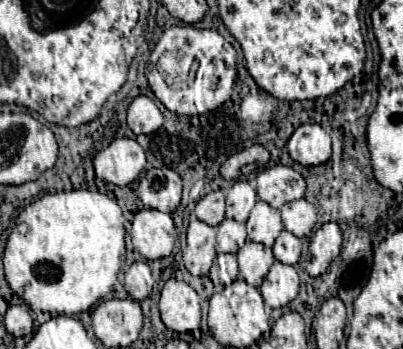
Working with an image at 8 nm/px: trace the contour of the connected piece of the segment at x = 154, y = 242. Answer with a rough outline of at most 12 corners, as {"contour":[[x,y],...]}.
{"contour":[[141,209],[131,241],[145,259],[171,255],[177,229],[169,213]]}

